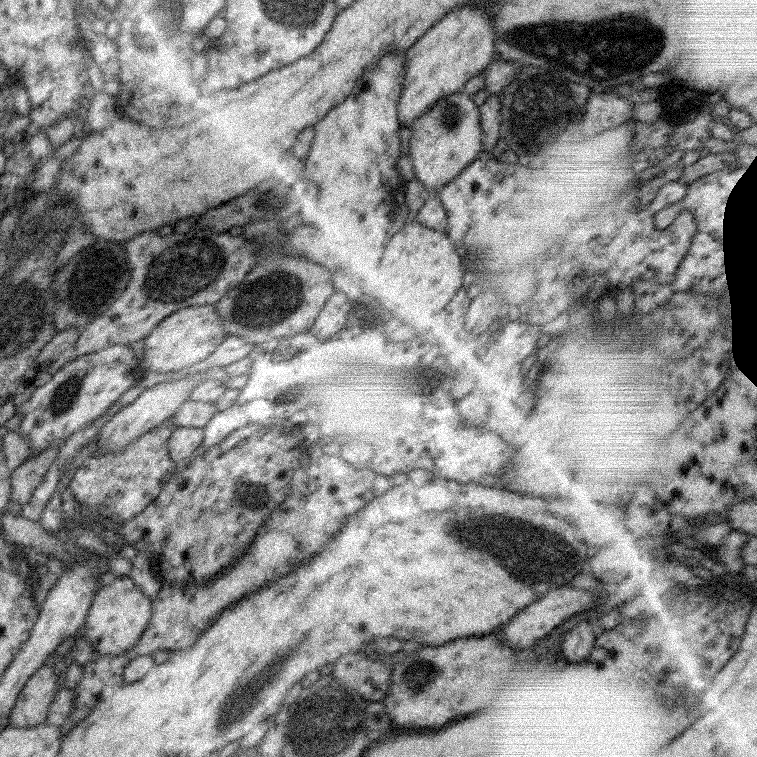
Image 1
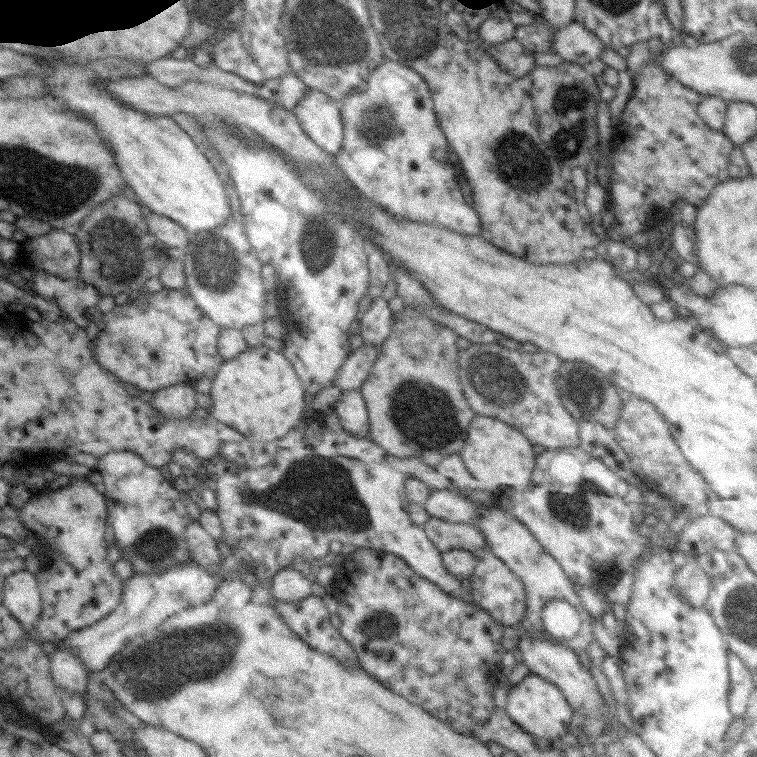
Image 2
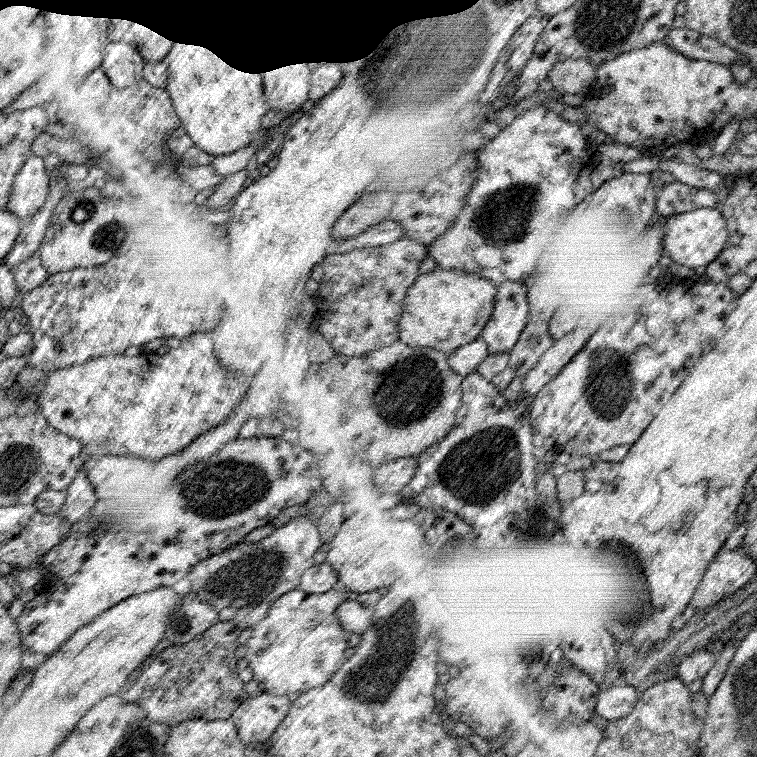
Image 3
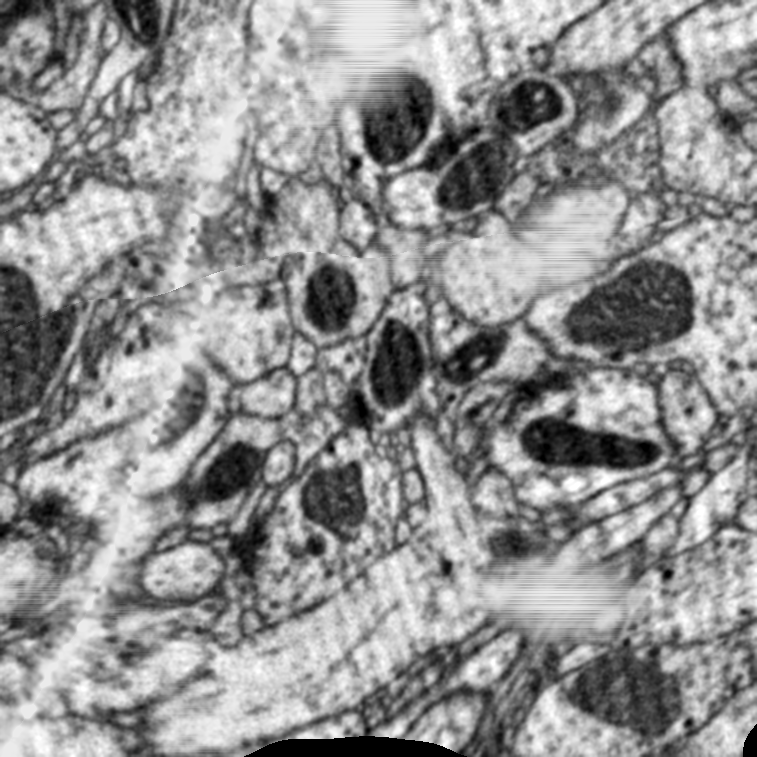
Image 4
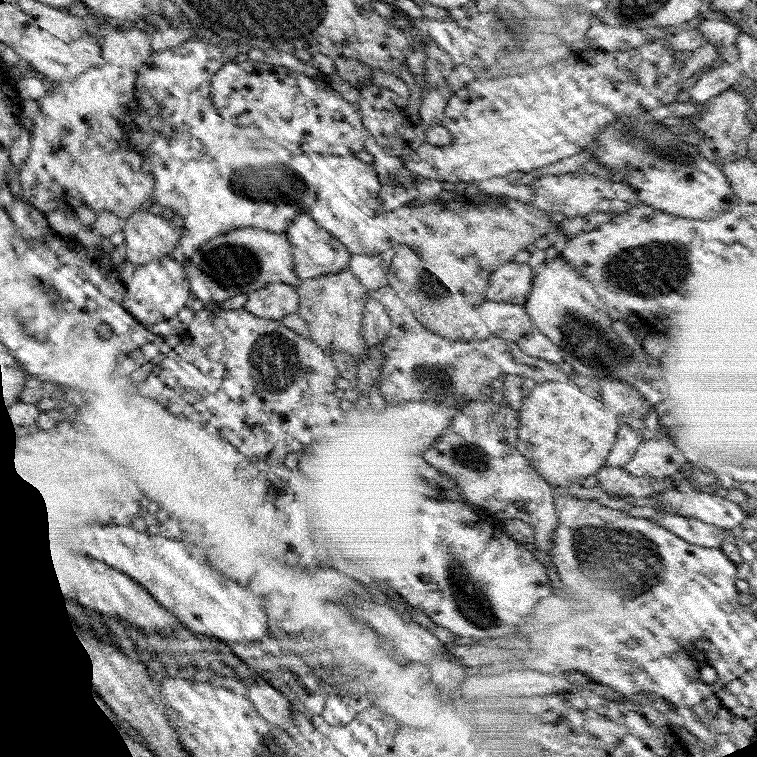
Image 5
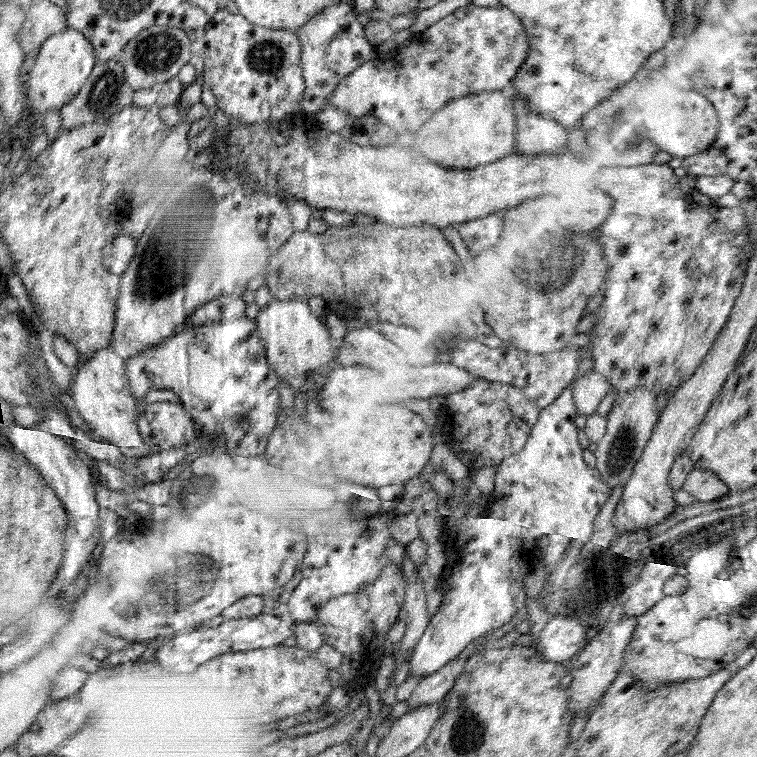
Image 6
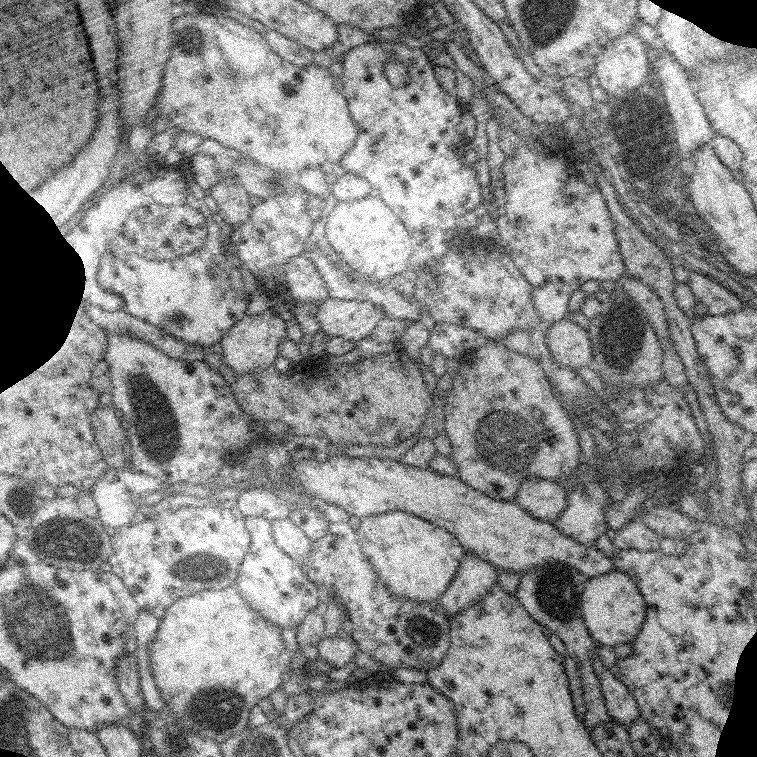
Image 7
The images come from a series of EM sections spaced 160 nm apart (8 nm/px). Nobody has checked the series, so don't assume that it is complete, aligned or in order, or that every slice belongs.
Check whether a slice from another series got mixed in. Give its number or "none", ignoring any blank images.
none

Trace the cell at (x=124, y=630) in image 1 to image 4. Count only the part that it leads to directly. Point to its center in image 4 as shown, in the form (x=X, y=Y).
(x=182, y=574)

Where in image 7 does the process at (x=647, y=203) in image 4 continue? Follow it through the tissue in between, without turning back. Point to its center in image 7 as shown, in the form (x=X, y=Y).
(x=408, y=147)

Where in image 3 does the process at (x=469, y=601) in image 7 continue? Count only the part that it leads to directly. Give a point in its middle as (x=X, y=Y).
(x=511, y=315)

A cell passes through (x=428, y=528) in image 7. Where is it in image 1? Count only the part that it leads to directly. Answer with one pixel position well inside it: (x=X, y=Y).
(x=187, y=338)

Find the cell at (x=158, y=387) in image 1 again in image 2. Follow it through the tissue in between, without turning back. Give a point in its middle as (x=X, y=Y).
(x=544, y=581)

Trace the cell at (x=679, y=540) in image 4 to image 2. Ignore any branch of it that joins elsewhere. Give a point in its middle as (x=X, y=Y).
(x=21, y=597)

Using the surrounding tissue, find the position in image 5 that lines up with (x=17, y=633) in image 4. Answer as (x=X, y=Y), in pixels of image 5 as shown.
(x=51, y=230)

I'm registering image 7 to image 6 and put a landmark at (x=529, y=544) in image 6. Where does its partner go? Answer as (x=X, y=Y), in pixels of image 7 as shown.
(x=577, y=174)

